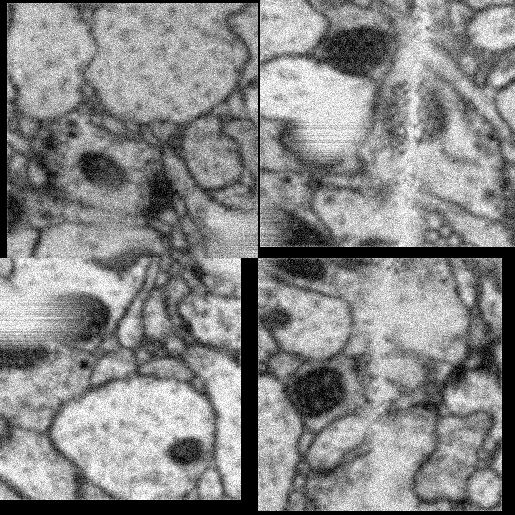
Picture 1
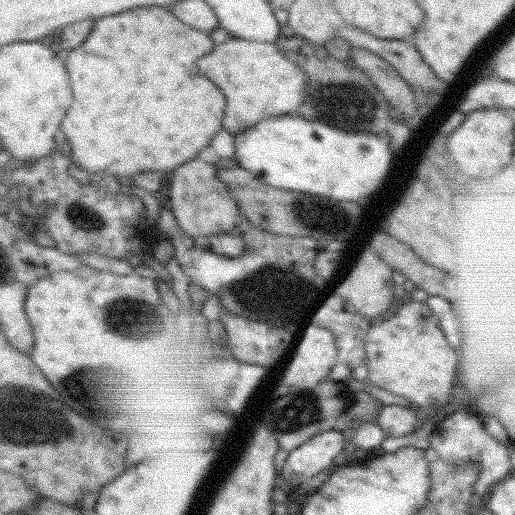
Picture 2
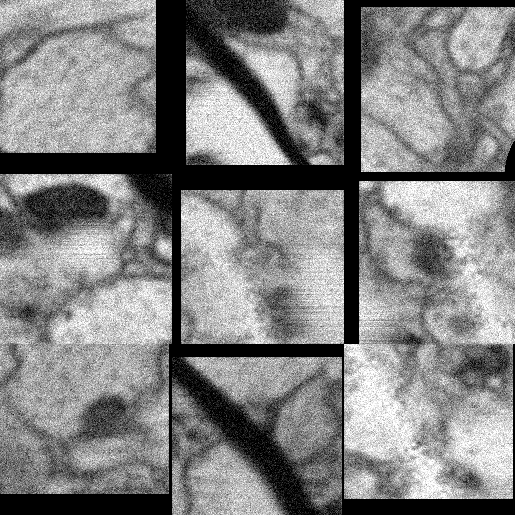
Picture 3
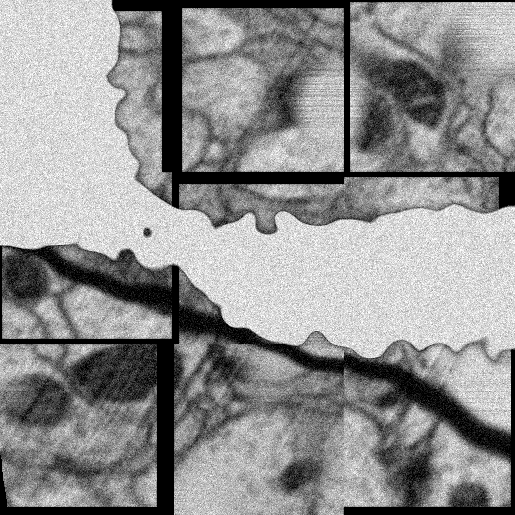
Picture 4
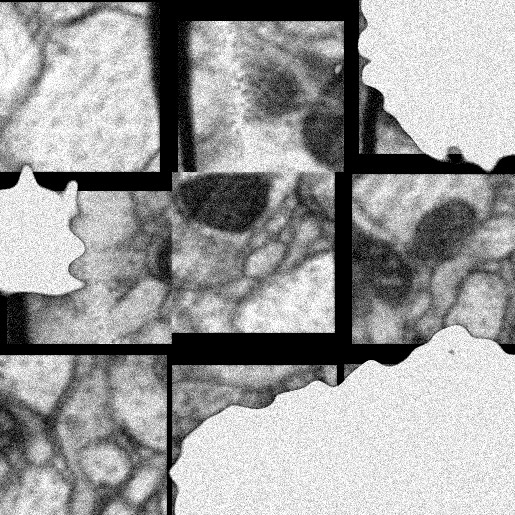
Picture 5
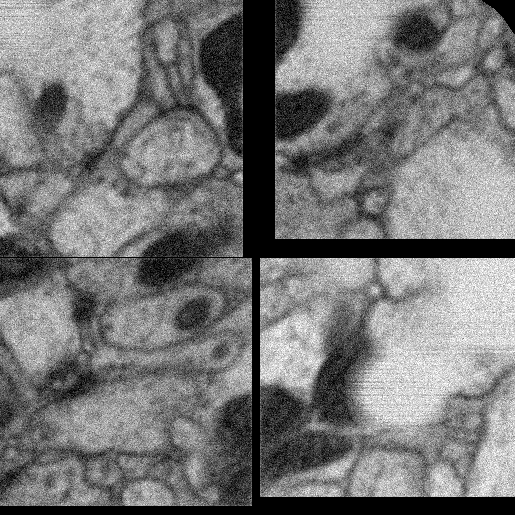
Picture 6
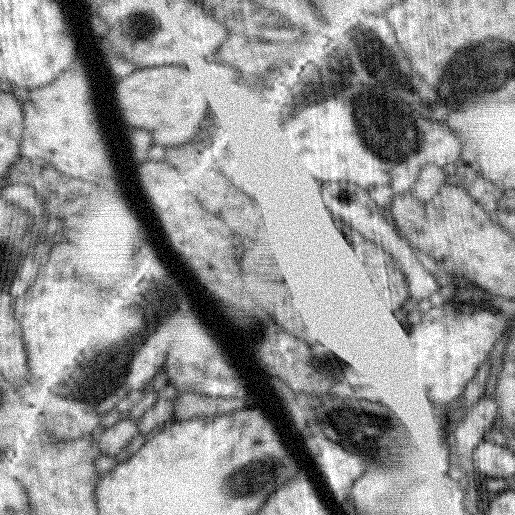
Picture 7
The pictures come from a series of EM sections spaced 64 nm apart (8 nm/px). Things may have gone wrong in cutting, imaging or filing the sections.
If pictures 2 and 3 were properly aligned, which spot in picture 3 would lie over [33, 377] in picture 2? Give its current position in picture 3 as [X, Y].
[0, 197]

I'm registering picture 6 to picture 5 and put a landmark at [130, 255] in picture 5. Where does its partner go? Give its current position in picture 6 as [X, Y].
[36, 231]

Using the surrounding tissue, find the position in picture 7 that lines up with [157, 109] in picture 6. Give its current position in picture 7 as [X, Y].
[182, 395]

